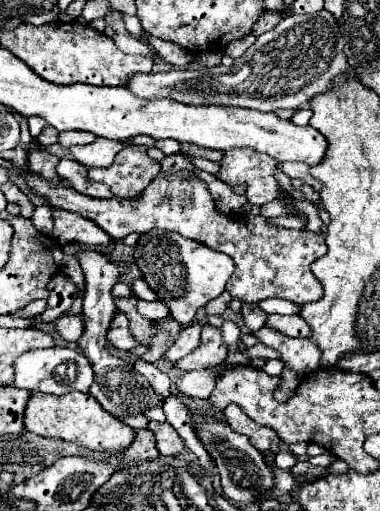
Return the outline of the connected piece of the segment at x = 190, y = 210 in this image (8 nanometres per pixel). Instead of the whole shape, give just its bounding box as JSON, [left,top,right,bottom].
[28,170,326,304]

